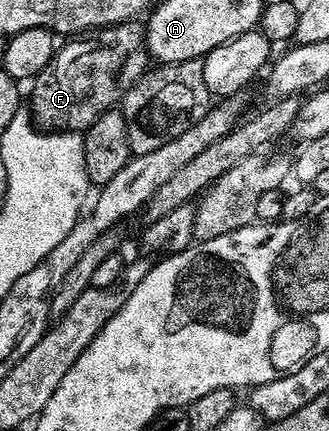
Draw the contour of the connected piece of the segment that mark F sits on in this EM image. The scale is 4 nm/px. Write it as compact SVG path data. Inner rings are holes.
M133 20L120 22L116 26L104 26L101 30L85 33L83 36L73 37L59 47L56 56L52 60L50 69L37 74L32 86L32 110L30 118L41 131L44 132L83 132L87 130L102 112L113 109L123 99L124 93L150 66L148 53L148 40L146 26L143 21Z

